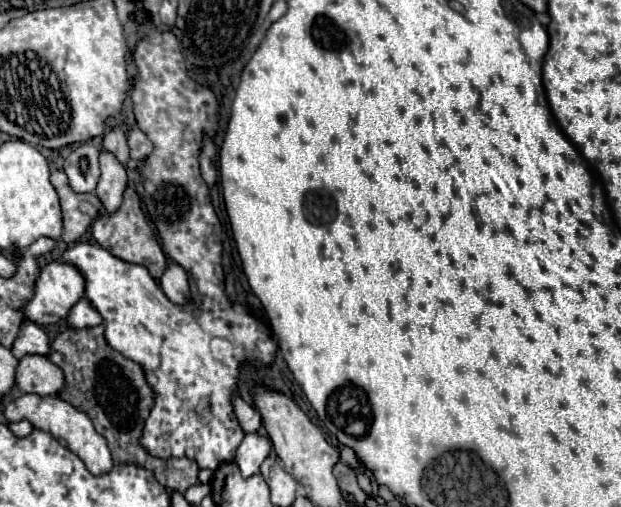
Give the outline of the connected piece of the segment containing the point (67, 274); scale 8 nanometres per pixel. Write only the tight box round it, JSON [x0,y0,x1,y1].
[21,260,85,326]

